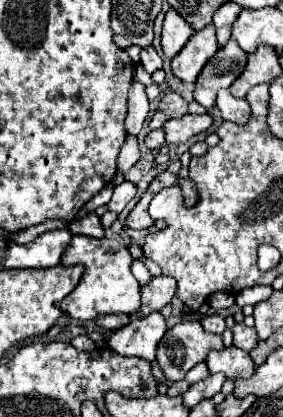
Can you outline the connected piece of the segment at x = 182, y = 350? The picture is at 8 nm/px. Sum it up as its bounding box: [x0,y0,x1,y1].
[157,321,221,381]

